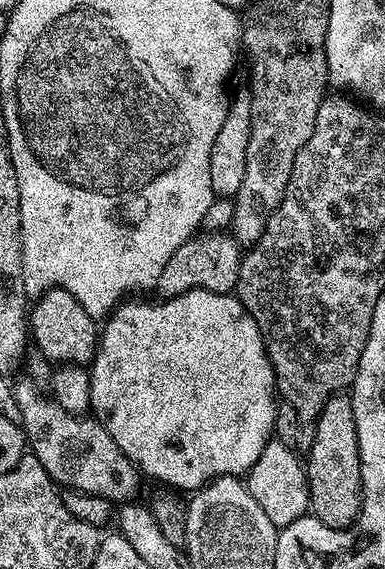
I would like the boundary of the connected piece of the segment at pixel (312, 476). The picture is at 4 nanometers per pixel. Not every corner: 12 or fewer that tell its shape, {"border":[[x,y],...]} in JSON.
{"border":[[351,395],[322,406],[306,456],[311,515],[337,530],[362,502]]}

